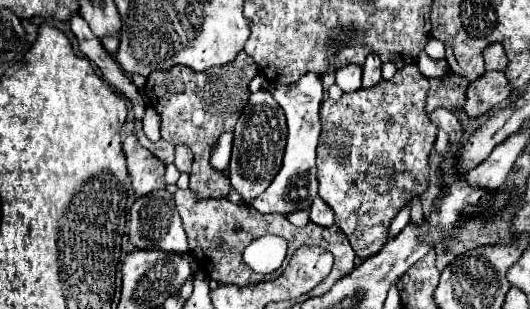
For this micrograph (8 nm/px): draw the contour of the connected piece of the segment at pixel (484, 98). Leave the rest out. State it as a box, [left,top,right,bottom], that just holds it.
[465,72,513,118]

